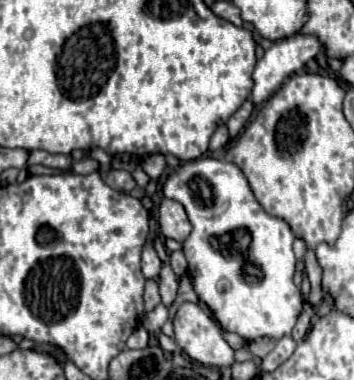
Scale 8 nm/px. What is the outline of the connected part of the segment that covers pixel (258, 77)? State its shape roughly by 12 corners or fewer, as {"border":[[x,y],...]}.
{"border":[[314,35],[276,41],[254,69],[252,103],[322,51]]}

